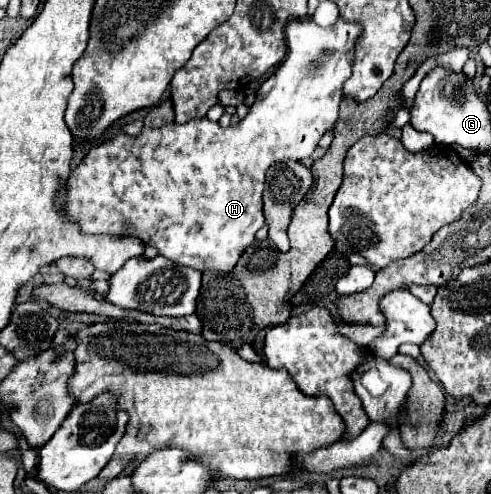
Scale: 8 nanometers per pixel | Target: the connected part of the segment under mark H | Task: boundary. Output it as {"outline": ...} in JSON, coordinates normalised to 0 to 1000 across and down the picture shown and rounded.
{"outline":[[[695,32],[686,36],[686,45],[678,53],[666,53],[666,57],[642,49],[637,40],[593,40],[580,57],[580,69],[585,69],[585,113],[580,113],[580,121],[568,130],[564,146],[536,166],[536,174],[523,186],[519,211],[507,219],[507,231],[487,251],[454,259],[442,247],[430,247],[422,239],[393,239],[389,247],[377,247],[377,251],[348,247],[348,251],[336,251],[328,259],[291,259],[291,271],[279,275],[279,279],[246,271],[246,275],[226,279],[222,287],[210,287],[210,291],[185,300],[185,308],[169,320],[169,328],[157,336],[157,344],[145,344],[145,356],[141,356],[141,368],[136,368],[136,393],[132,393],[132,405],[141,405],[141,417],[136,417],[132,429],[145,433],[149,445],[157,445],[165,453],[165,466],[173,474],[275,478],[291,494],[320,498],[324,514],[332,514],[336,522],[344,522],[360,534],[393,538],[397,547],[409,547],[409,551],[434,547],[442,555],[466,555],[479,543],[487,518],[499,510],[499,502],[507,494],[515,494],[519,470],[540,453],[532,393],[536,393],[536,381],[540,381],[544,340],[560,324],[621,324],[621,320],[629,320],[637,312],[637,304],[646,300],[654,275],[682,255],[682,247],[690,239],[690,211],[699,202],[699,170],[719,146],[723,89],[727,89],[727,77],[735,73],[735,61],[739,57],[735,57],[731,45],[703,45],[703,36],[695,36]]]}

